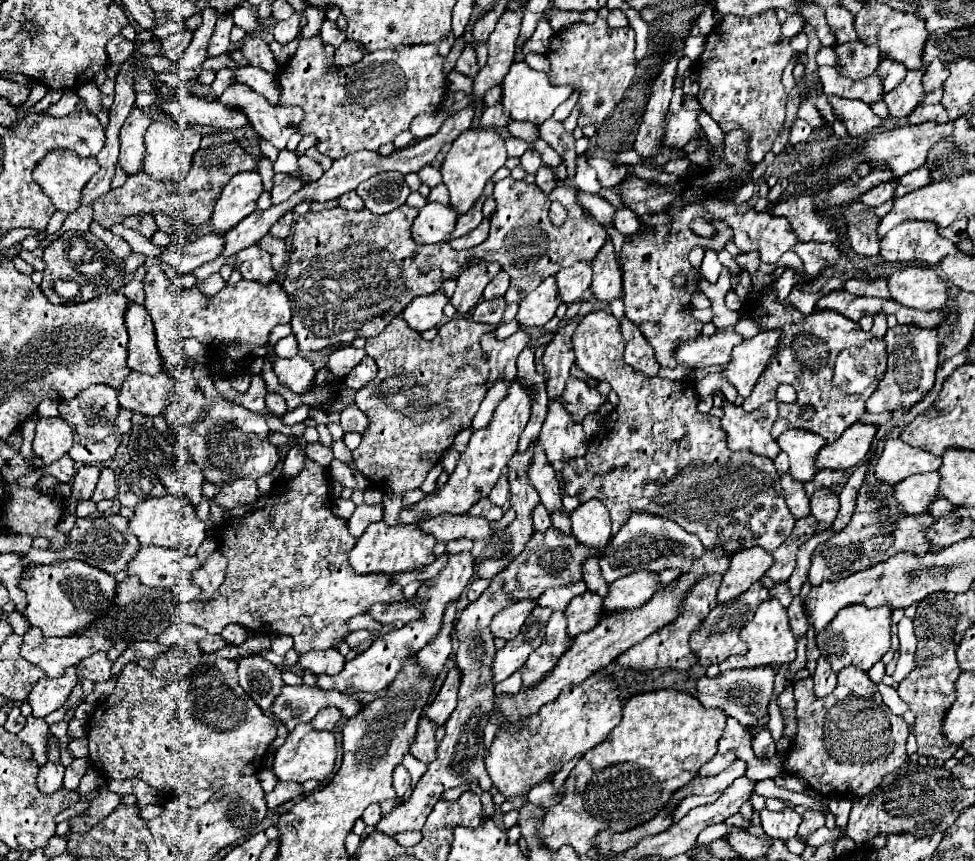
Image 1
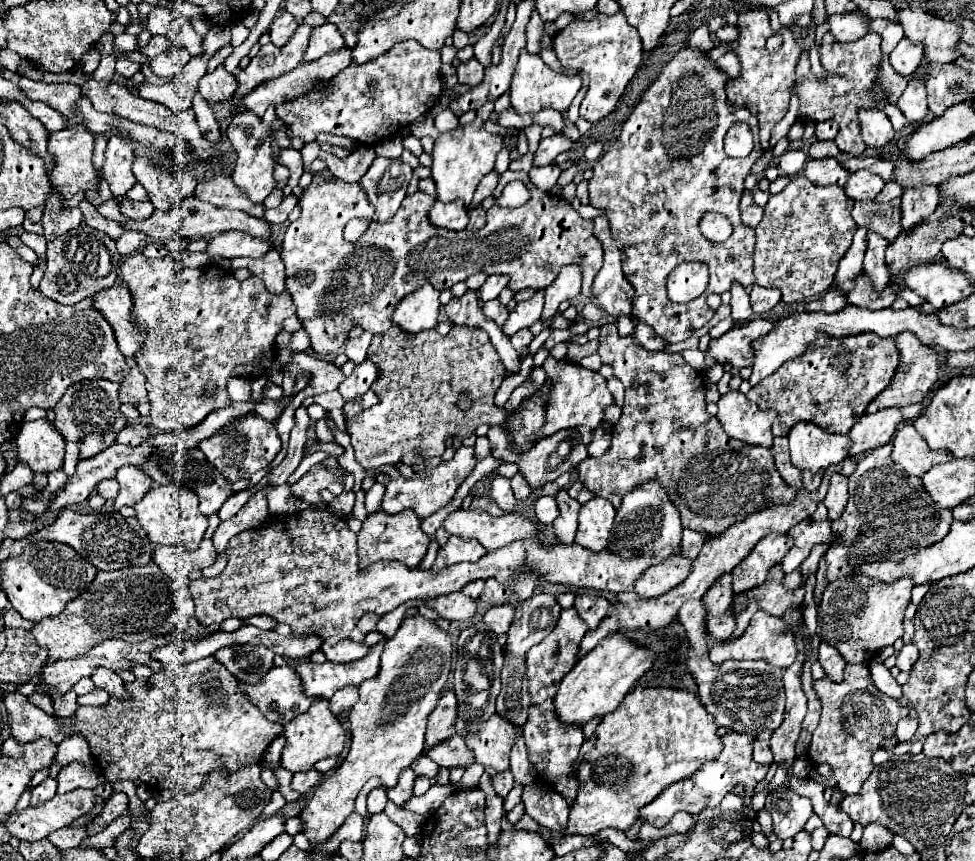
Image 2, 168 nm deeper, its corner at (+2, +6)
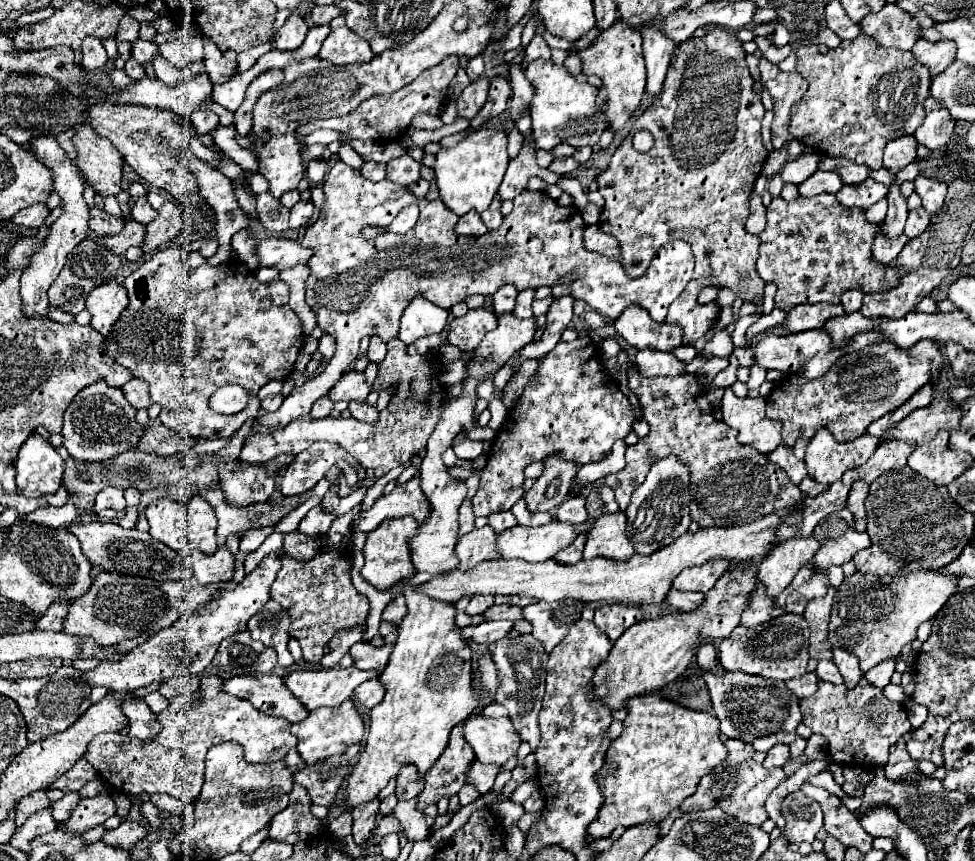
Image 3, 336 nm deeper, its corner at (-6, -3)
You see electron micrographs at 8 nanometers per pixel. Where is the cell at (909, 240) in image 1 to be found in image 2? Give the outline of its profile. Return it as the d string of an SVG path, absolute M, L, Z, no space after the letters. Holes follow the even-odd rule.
M927 185L919 189L905 189L901 197L901 233L909 233L915 225L927 219L937 207L937 187Z

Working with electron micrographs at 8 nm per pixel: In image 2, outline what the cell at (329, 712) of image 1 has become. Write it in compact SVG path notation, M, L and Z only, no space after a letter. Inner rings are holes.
M345 687L343 691L337 691L337 693L329 699L331 713L339 715L339 713L351 709L351 707L355 705L357 699L359 699L359 695L357 695L357 687Z

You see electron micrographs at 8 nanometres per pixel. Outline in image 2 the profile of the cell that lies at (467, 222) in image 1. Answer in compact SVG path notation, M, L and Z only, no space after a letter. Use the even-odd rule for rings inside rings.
M491 171L489 175L485 175L485 179L479 183L479 187L477 187L477 191L475 191L475 197L473 197L469 209L475 209L485 197L491 197L491 193L495 191L497 181L499 181L499 175L497 175L495 171Z

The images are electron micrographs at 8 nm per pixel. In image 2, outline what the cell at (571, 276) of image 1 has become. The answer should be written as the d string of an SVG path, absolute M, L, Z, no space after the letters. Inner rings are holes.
M567 265L561 269L557 279L545 289L545 309L543 309L543 321L551 319L557 313L559 303L571 301L581 293L581 281L583 273L579 265Z

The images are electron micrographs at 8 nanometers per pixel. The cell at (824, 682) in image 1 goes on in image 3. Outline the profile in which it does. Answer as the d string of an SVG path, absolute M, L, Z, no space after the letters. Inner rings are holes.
M833 648L833 660L841 672L841 676L845 678L845 684L849 688L855 688L859 684L859 680L863 678L863 672L859 668L859 658L853 652L841 650L841 648Z

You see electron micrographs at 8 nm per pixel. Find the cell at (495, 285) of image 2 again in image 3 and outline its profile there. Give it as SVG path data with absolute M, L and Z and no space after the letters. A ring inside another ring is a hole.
M507 284L503 288L499 288L495 294L493 294L493 310L497 314L501 312L513 312L515 308L515 298L517 298L517 288Z

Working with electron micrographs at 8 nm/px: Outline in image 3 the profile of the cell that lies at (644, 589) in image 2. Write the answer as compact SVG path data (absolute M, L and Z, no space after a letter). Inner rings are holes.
M709 560L707 564L685 568L673 582L677 590L693 590L693 592L709 592L715 582L727 572L731 560Z

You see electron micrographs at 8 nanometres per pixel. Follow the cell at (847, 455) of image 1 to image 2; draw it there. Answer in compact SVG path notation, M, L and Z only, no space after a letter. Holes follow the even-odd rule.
M897 407L883 409L871 415L869 413L861 415L859 421L853 425L853 429L849 431L849 439L853 443L849 449L849 457L855 459L861 453L867 453L875 447L885 445L901 421L903 417Z

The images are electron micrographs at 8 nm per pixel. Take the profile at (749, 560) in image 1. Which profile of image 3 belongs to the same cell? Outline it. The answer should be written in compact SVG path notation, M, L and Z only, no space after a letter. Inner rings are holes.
M789 538L771 550L761 566L757 578L767 586L767 596L779 596L795 578L799 568L809 562L819 550L819 540L809 538Z

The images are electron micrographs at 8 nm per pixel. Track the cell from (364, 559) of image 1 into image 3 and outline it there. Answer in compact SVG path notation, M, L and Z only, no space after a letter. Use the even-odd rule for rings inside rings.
M403 516L403 518L383 520L373 532L367 534L367 542L363 548L365 566L363 566L361 574L377 590L389 590L391 584L413 576L415 568L411 564L411 554L409 554L409 536L411 536L411 532L417 530L417 526L419 524L415 522L413 516Z

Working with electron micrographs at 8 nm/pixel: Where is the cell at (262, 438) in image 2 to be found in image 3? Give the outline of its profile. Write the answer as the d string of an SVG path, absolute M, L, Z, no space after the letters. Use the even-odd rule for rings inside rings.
M243 462L235 472L229 472L227 468L219 468L219 472L223 496L235 508L267 502L275 490L275 474L267 474L261 464Z

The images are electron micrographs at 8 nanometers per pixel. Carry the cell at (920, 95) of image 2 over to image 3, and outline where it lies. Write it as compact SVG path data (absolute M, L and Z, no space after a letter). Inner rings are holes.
M931 96L925 100L925 112L925 122L915 132L915 138L921 146L929 150L939 150L951 140L955 130L955 118L947 112L947 108L943 108L943 104L939 104Z

